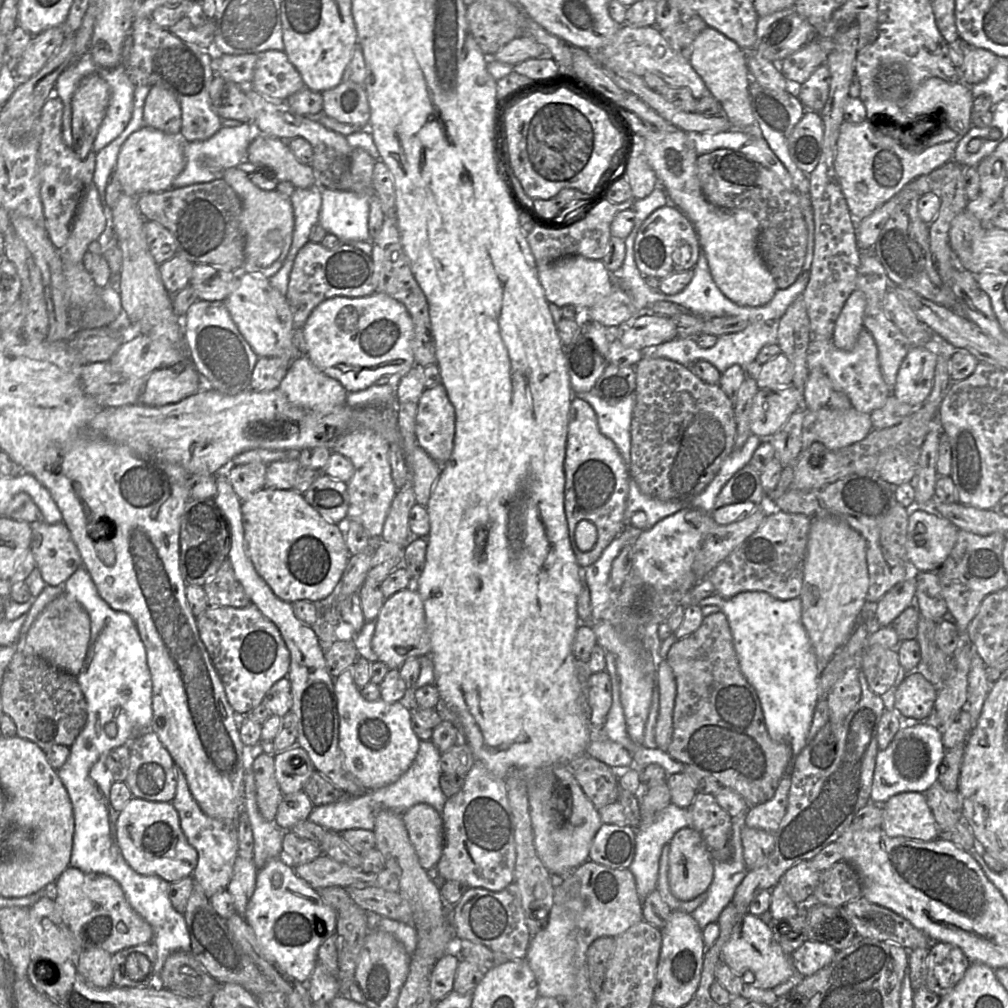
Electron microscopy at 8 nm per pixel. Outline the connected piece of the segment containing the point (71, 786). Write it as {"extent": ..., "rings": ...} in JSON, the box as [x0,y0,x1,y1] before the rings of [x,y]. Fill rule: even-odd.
{"extent":[57,567,191,988],"rings":[[[79,567],[63,584],[63,593],[79,603],[90,618],[90,640],[77,683],[84,695],[87,707],[86,723],[71,745],[69,757],[57,770],[57,774],[70,797],[74,814],[74,836],[70,866],[86,873],[100,873],[115,879],[121,886],[130,906],[152,927],[152,944],[157,949],[155,976],[150,987],[163,988],[160,973],[166,959],[176,951],[191,951],[190,935],[184,915],[177,912],[169,899],[170,883],[158,876],[146,876],[134,871],[124,859],[117,841],[116,823],[119,812],[110,802],[113,775],[106,767],[105,759],[113,748],[129,744],[144,732],[151,730],[152,723],[152,679],[147,665],[145,646],[129,614],[113,610],[99,595],[98,590],[84,567]]]}

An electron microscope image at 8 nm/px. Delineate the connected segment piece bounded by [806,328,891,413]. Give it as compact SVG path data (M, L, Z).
M864 328L850 351L837 348L831 338L812 340L807 350L806 364L809 372L823 370L834 386L849 397L851 406L860 412L871 413L881 408L891 395L879 365L875 340Z

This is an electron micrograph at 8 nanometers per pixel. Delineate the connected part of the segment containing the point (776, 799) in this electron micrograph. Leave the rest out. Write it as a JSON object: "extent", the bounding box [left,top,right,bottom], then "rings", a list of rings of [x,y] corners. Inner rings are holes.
{"extent":[742,774,791,833],"rings":[[[785,774],[769,801],[750,806],[742,817],[742,825],[775,833],[786,813],[790,787],[791,778],[789,774]]]}

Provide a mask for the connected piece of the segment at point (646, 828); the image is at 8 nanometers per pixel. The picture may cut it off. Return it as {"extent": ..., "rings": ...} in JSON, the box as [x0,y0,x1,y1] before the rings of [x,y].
{"extent":[629,802,692,900],"rings":[[[672,802],[658,812],[650,823],[640,822],[636,829],[635,854],[629,869],[635,877],[637,893],[641,900],[656,890],[659,861],[664,845],[669,844],[675,833],[685,827],[692,827],[690,807],[680,808]]]}

